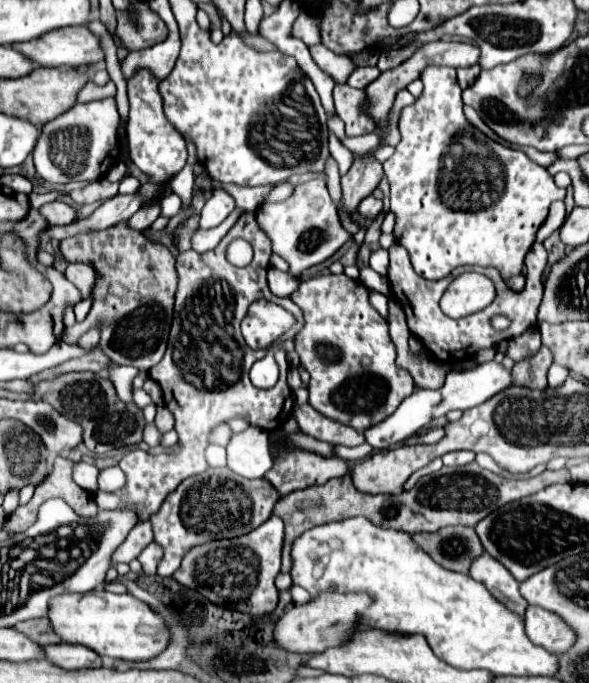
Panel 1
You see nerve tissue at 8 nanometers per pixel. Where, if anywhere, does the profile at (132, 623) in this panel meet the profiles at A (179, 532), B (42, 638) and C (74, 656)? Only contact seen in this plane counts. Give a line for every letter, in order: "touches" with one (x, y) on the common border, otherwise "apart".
A: apart
B: touches (53, 629)
C: touches (86, 647)

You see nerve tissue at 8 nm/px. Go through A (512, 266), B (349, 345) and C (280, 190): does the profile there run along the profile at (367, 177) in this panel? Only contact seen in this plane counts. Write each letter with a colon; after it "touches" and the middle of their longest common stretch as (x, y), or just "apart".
A: touches (383, 170)
B: apart
C: apart

